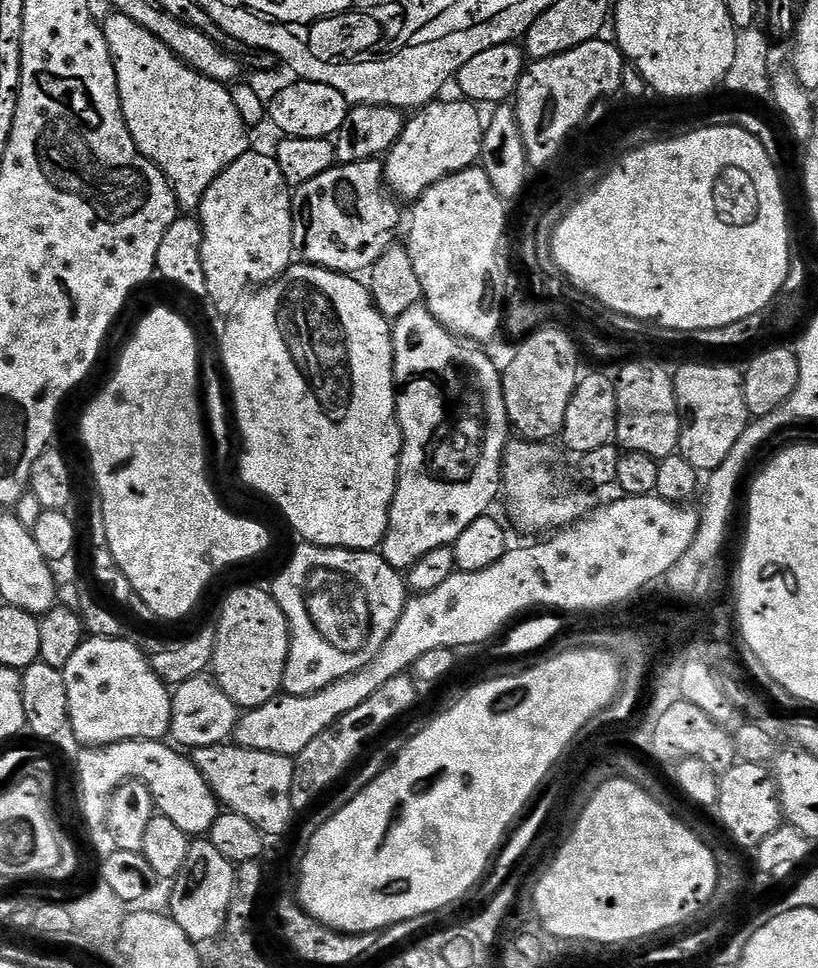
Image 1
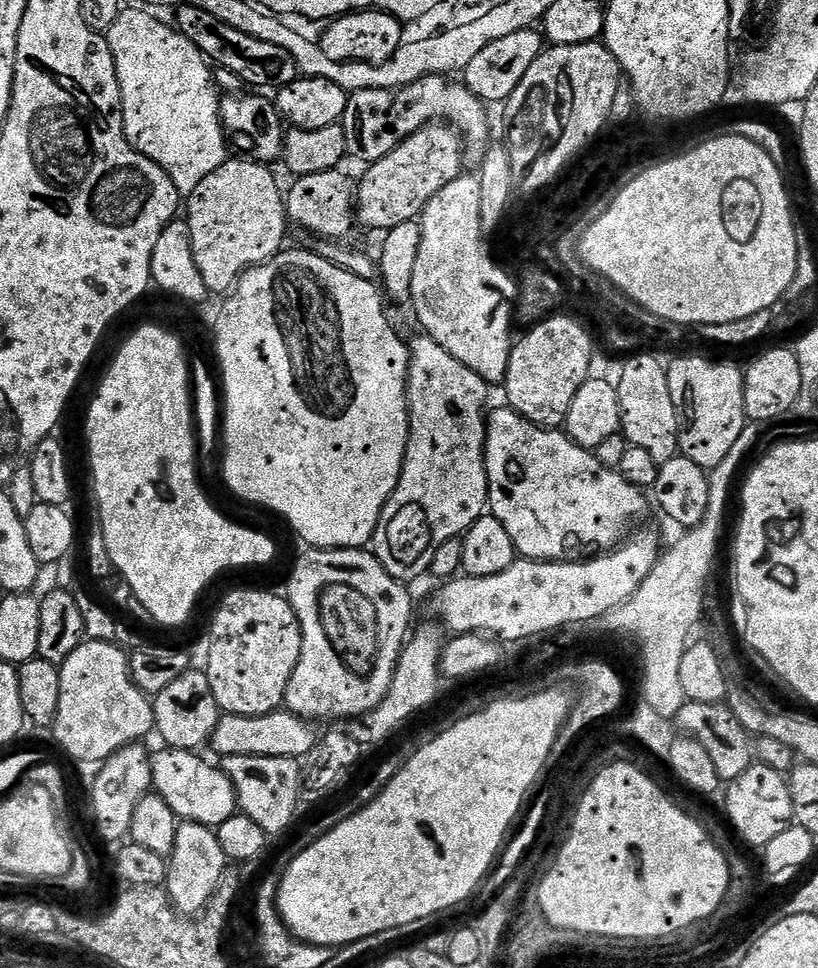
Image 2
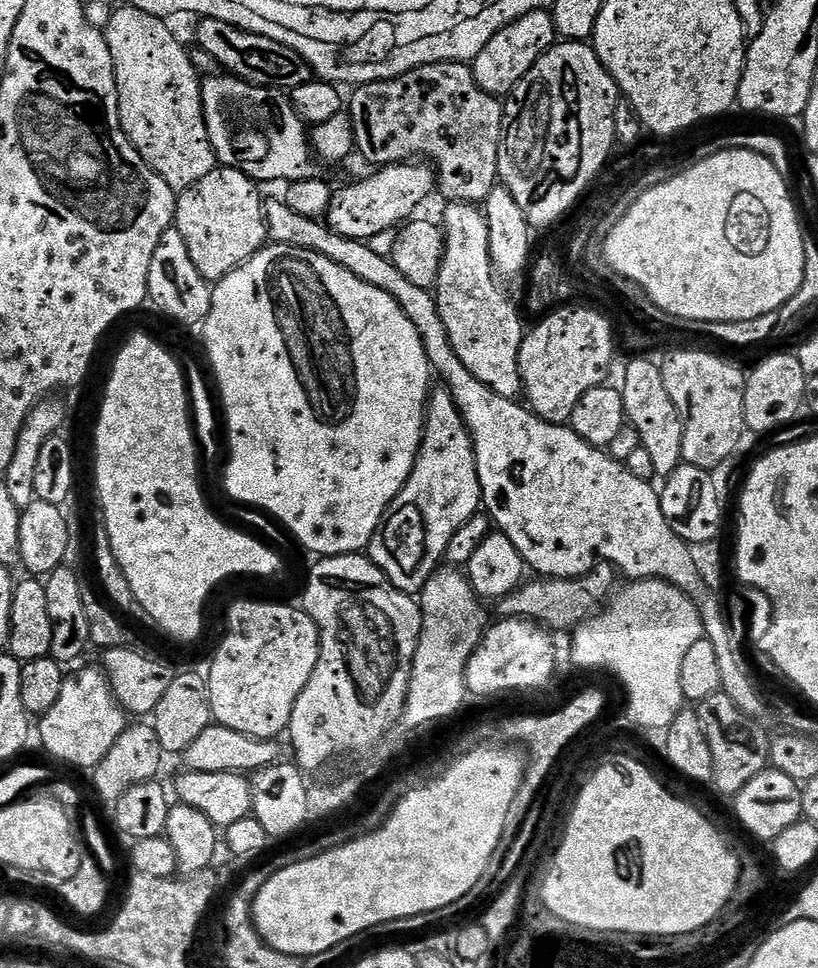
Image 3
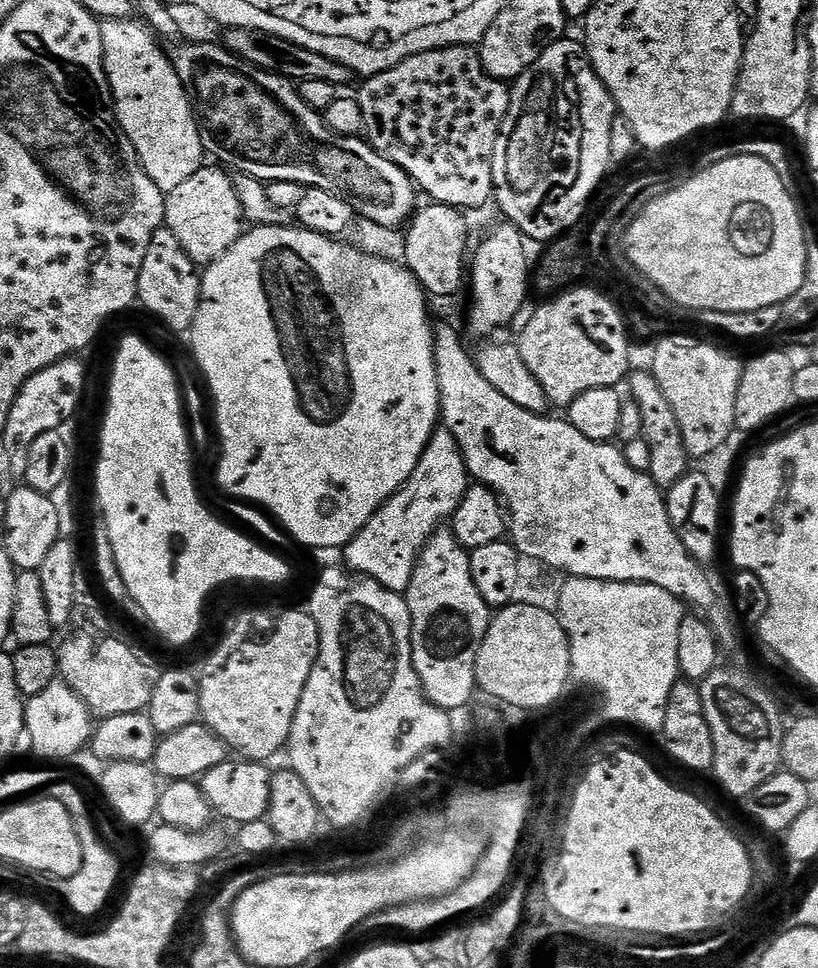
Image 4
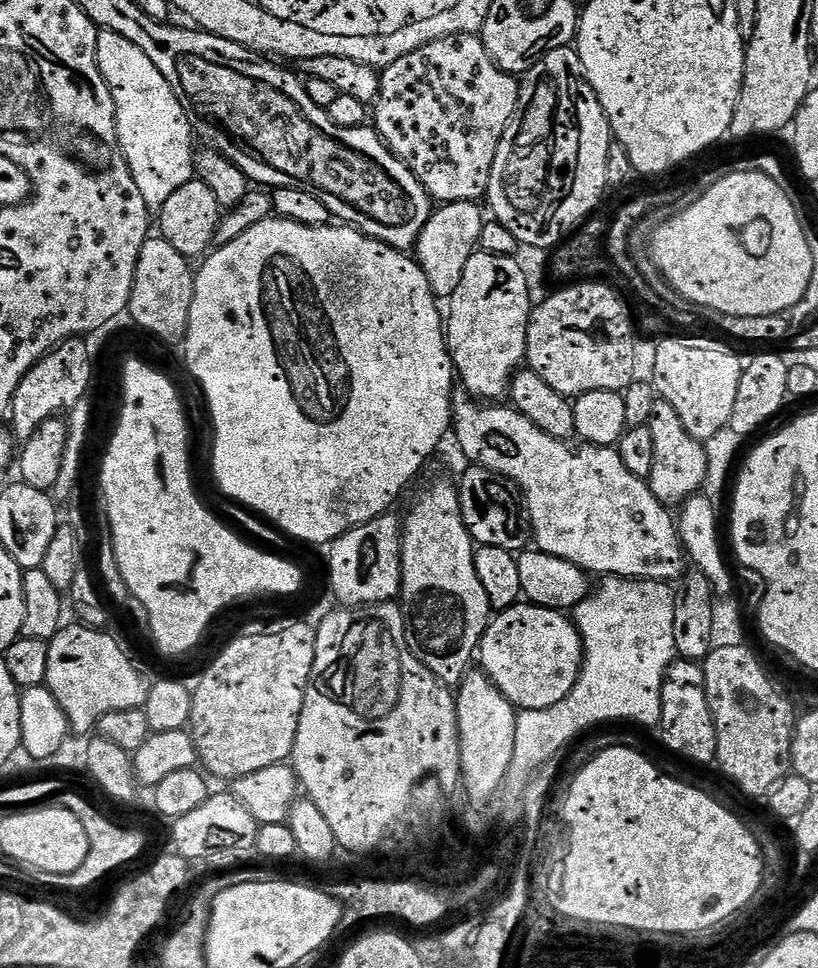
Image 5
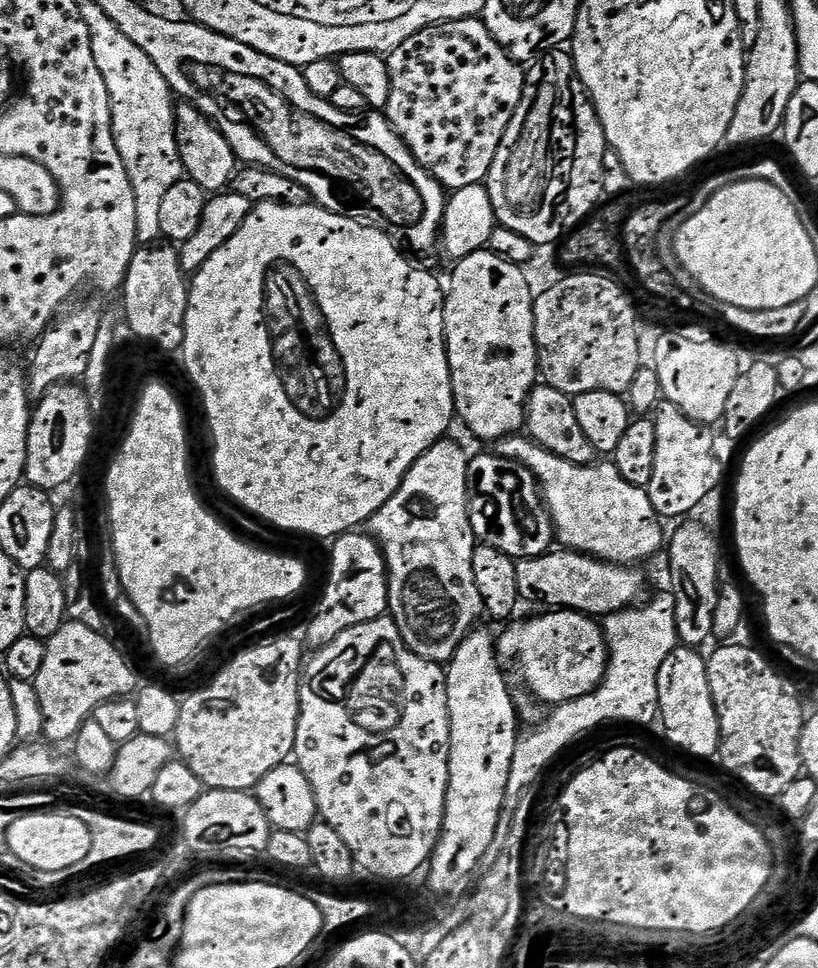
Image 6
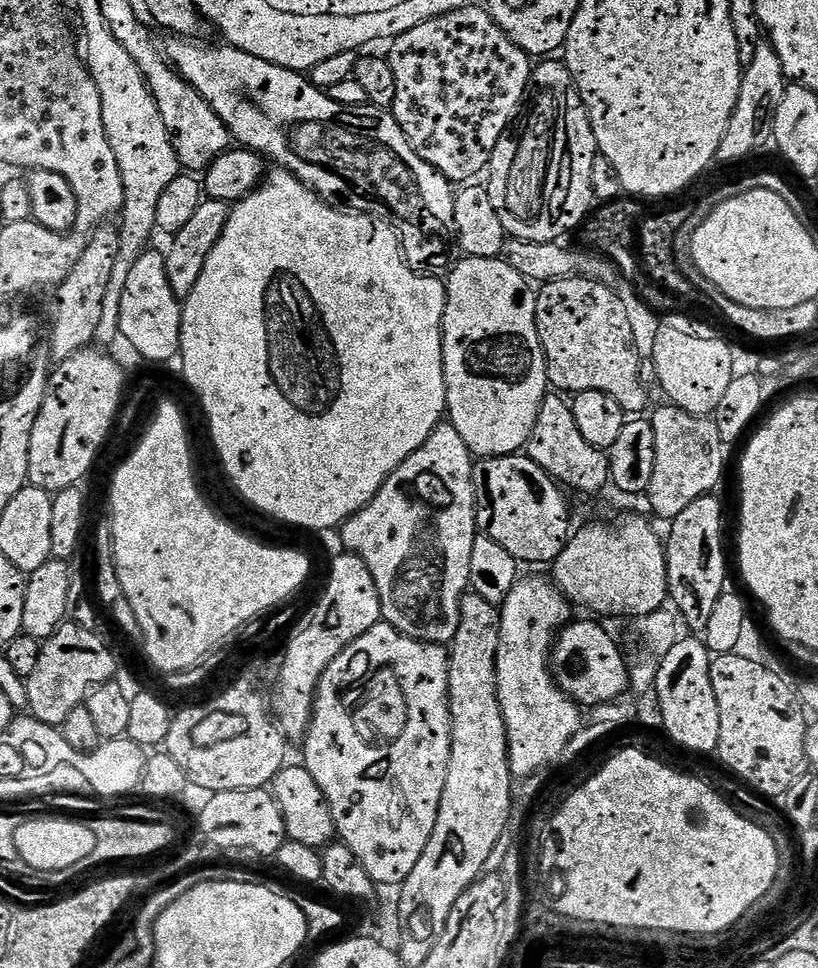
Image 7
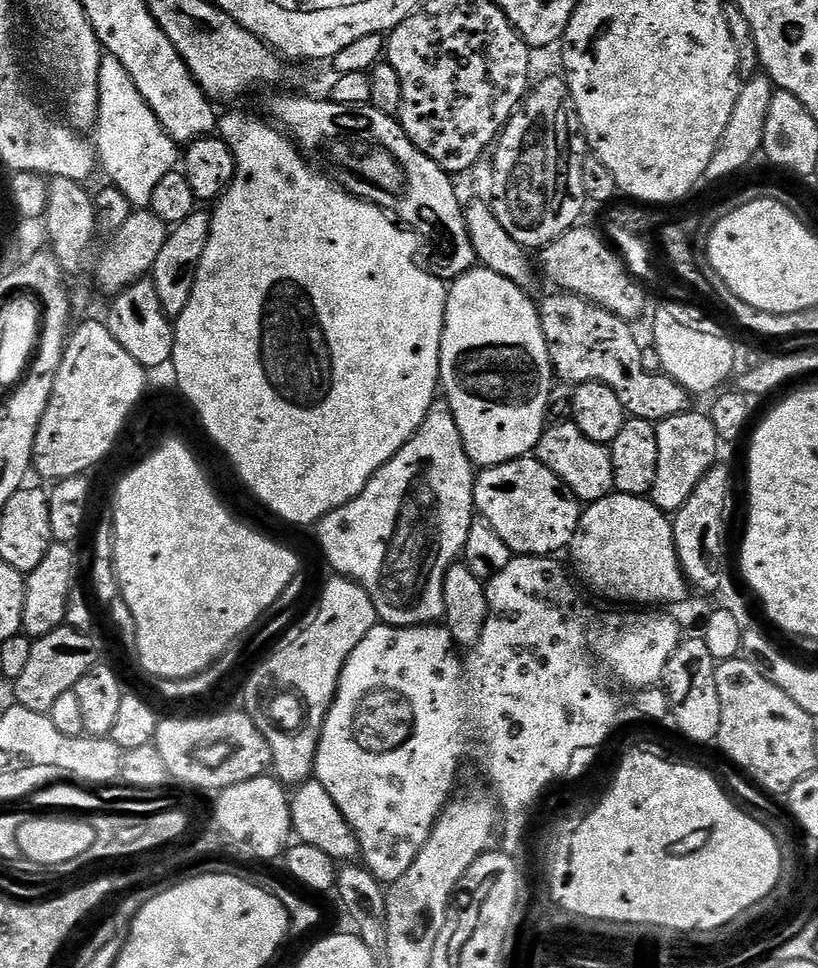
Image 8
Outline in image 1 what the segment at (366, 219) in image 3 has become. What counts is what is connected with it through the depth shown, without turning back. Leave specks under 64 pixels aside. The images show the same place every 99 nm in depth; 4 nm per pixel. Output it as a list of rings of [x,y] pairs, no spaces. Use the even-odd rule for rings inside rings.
[[[437,98],[431,104],[425,104],[423,108],[415,113],[416,116],[407,121],[402,134],[396,140],[391,152],[387,153],[384,164],[384,177],[386,183],[393,193],[401,201],[415,202],[420,195],[434,182],[442,182],[450,174],[458,174],[462,170],[473,167],[479,161],[480,151],[484,145],[484,129],[486,127],[485,117],[480,117],[481,109],[473,104],[471,100],[455,98],[456,100],[444,100]]]

